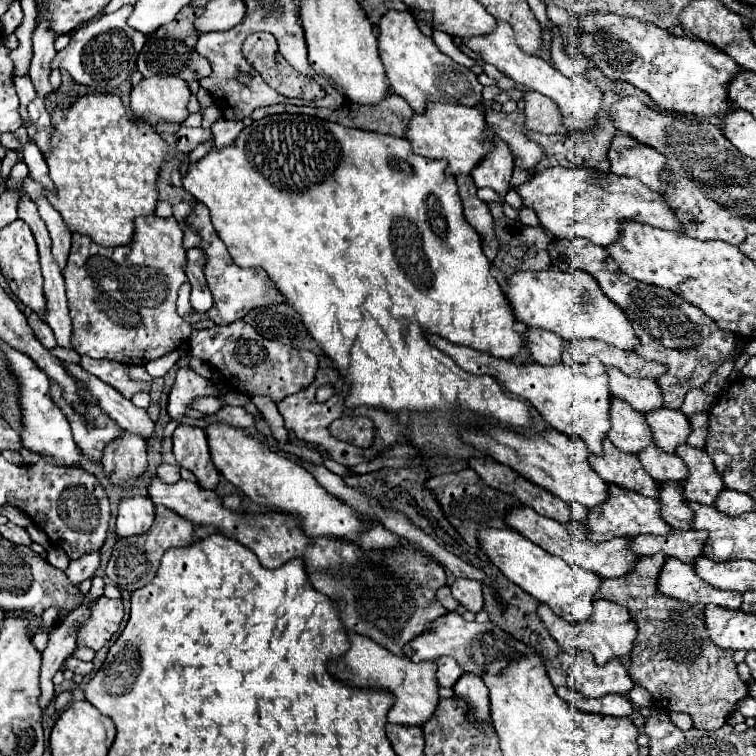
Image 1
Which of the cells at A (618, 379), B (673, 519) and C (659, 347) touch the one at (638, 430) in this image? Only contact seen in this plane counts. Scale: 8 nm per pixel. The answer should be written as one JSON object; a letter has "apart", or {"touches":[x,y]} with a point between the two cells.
{"A":{"touches":[628,404]},"B":"apart","C":"apart"}

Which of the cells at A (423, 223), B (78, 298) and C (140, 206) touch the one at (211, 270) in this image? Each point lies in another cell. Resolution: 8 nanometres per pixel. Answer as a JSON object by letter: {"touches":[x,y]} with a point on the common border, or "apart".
{"A":{"touches":[233,259]},"B":{"touches":[200,321]},"C":"apart"}

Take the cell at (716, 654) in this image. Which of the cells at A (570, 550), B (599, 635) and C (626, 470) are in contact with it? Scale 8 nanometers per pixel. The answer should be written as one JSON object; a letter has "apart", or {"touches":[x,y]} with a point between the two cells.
{"A":{"touches":[623,574]},"B":{"touches":[629,615]},"C":"apart"}

